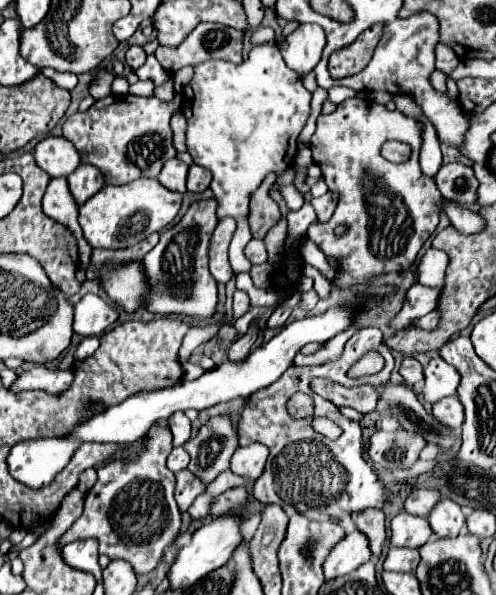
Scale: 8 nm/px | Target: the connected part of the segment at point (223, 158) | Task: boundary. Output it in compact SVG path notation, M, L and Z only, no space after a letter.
M264 43L256 45L248 59L240 65L228 63L228 61L206 61L194 67L192 81L184 87L184 101L190 101L190 113L188 113L188 127L186 127L186 143L188 153L192 155L196 165L202 165L212 171L212 183L210 189L214 191L214 199L218 201L218 219L234 217L238 223L238 231L229 245L229 261L234 273L248 271L252 265L244 257L244 247L252 239L247 215L249 212L250 193L256 191L262 183L262 179L268 173L284 173L290 167L290 137L294 135L292 143L292 159L296 155L296 137L302 131L308 115L310 115L310 99L312 93L302 85L302 79L286 67L278 45L276 43Z

